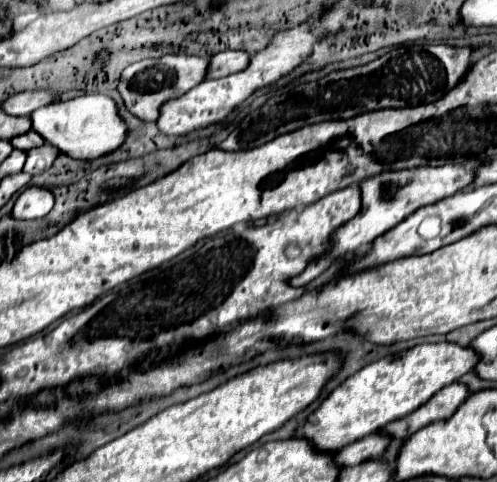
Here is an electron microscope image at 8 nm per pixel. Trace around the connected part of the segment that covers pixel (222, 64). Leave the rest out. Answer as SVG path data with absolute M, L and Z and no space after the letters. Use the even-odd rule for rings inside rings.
M222 51L210 57L208 63L208 77L206 79L220 79L242 71L248 65L248 53L244 51Z

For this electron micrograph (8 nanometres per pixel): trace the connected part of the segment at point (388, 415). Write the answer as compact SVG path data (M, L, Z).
M424 343L388 355L338 385L308 417L306 425L298 429L296 437L306 437L324 451L340 451L348 443L384 429L386 423L410 415L440 389L474 371L478 359L480 357L472 347L460 347L456 343Z

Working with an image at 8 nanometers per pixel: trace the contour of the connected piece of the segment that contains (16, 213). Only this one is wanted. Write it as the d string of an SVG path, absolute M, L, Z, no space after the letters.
M26 187L14 203L12 217L16 219L42 219L52 211L54 195L44 187Z

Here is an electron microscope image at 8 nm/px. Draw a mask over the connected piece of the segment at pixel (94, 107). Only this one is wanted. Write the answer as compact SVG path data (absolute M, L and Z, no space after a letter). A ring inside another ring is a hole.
M82 95L70 101L50 103L48 107L40 107L30 115L32 129L40 133L50 145L68 153L76 159L96 159L118 149L126 137L126 125L116 113L116 103L104 95ZM102 139L120 139L118 143L100 143Z

